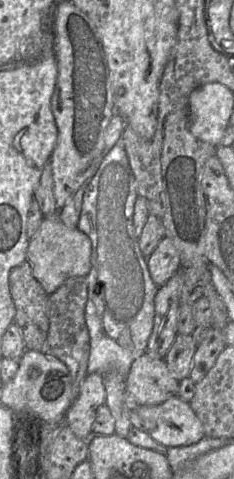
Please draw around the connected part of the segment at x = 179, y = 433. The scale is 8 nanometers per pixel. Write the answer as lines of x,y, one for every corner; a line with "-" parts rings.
125,394
125,408
133,427
147,433
153,440
166,447
189,446
205,437
204,427
190,406
178,395
155,405
141,405
131,394

